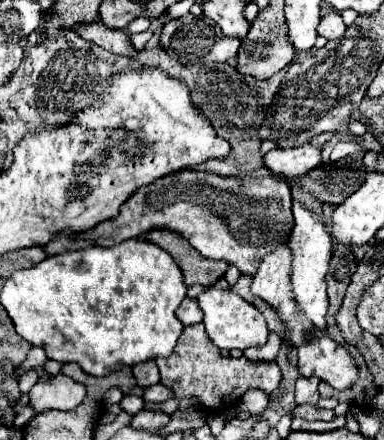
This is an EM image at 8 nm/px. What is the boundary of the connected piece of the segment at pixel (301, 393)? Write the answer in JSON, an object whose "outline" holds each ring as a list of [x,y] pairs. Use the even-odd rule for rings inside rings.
{"outline":[[[317,376],[311,378],[299,378],[297,388],[295,388],[295,400],[297,404],[311,404],[317,406],[319,402],[319,392],[317,392]]]}

